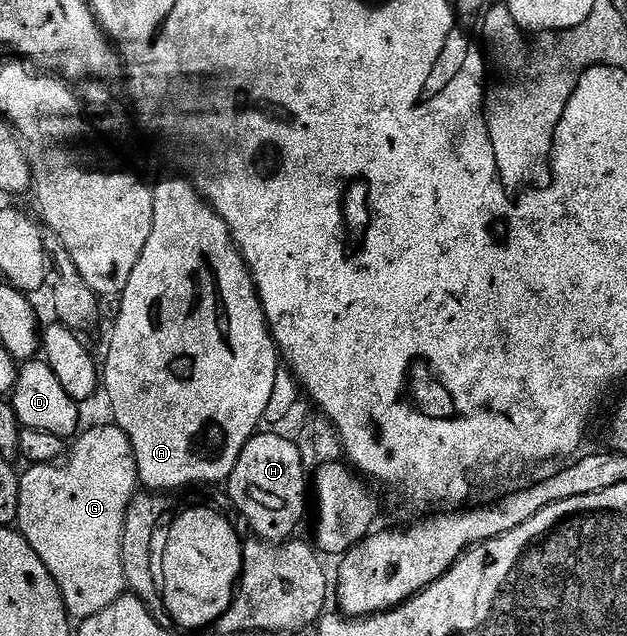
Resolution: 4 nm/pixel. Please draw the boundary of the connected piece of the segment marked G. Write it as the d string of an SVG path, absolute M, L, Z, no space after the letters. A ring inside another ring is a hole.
M115 424L108 425L97 426L94 430L89 431L86 429L72 443L67 457L60 464L30 465L28 467L30 470L26 474L22 473L19 478L19 504L17 505L16 529L25 537L27 544L31 544L31 548L35 548L35 556L39 556L39 560L43 560L47 572L51 572L51 576L61 593L61 598L65 601L65 611L69 613L70 619L73 620L84 620L95 616L99 612L103 612L103 608L115 604L115 600L119 600L127 590L125 561L123 560L123 552L121 551L121 541L125 535L125 517L129 515L129 505L131 505L139 490L137 461L135 460L135 452L131 448L131 440L127 436L127 432L123 432Z

